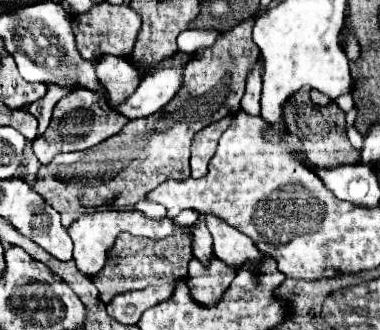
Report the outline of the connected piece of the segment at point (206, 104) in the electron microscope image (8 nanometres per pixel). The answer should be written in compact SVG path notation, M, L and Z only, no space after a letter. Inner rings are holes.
M242 20L240 24L236 24L232 30L228 32L222 32L218 34L216 42L208 48L200 48L192 54L190 62L186 64L186 70L184 70L184 84L182 88L178 90L178 94L174 96L172 102L168 102L162 110L146 116L146 118L138 118L138 120L130 120L116 136L110 136L106 142L100 142L98 146L90 148L90 150L84 150L82 154L75 156L77 152L60 153L54 157L52 162L48 166L40 166L38 174L36 174L36 184L34 184L34 190L38 194L42 194L46 198L46 202L60 212L62 216L62 224L64 228L70 226L70 222L74 222L78 218L78 214L84 214L84 212L94 212L98 208L112 208L112 210L132 210L134 204L138 200L142 200L150 190L154 190L158 184L166 182L168 178L174 178L174 180L184 180L190 176L190 142L194 138L194 134L198 130L202 130L204 126L212 124L212 122L218 122L220 118L224 116L230 116L230 114L236 114L238 108L240 108L240 100L242 100L242 94L244 94L244 88L246 88L246 76L250 72L250 66L254 66L254 62L258 60L260 56L260 50L254 46L254 40L252 40L252 28L246 28L246 20ZM106 152L112 154L114 158L106 160ZM86 154L94 154L94 158L100 158L100 162L120 162L124 164L124 168L114 174L114 176L108 176L106 180L94 176L94 184L82 180L82 178L62 178L60 176L60 167L72 166L80 160L86 160Z

